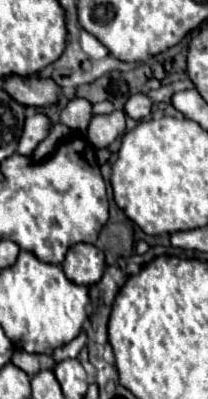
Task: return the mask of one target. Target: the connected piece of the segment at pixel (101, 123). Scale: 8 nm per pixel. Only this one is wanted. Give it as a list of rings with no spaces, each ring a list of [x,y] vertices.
[[[113,111],[109,115],[95,115],[91,119],[87,139],[95,149],[103,149],[109,147],[123,133],[125,133],[125,113]]]

